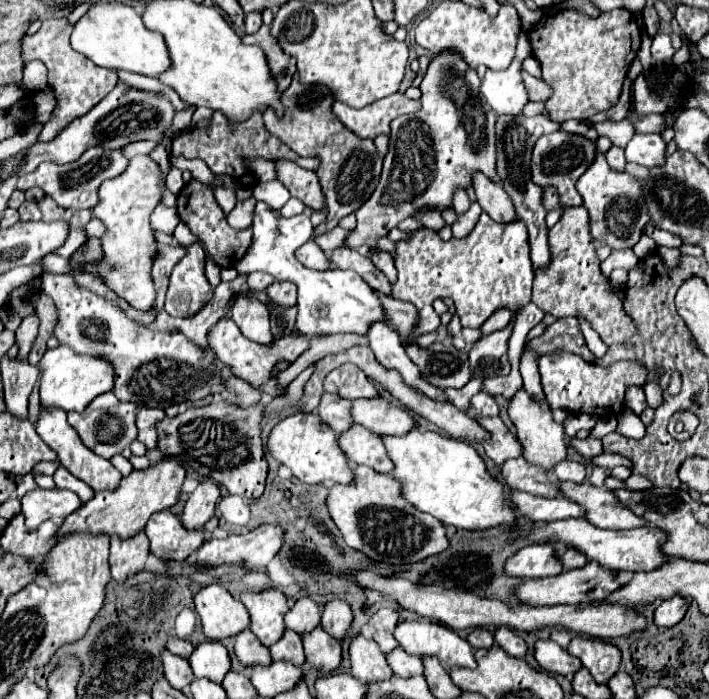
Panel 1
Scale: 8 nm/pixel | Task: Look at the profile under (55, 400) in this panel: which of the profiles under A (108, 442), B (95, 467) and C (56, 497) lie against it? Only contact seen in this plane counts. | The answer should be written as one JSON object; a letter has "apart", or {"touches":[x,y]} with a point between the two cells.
{"A":{"touches":[89,403]},"B":{"touches":[55,408]},"C":"apart"}

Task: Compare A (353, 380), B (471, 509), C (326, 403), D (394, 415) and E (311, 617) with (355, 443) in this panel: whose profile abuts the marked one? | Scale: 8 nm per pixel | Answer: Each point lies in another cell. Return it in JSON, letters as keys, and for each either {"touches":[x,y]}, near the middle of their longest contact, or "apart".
{"A":"apart","B":{"touches":[387,454]},"C":{"touches":[346,428]},"D":{"touches":[367,429]},"E":"apart"}

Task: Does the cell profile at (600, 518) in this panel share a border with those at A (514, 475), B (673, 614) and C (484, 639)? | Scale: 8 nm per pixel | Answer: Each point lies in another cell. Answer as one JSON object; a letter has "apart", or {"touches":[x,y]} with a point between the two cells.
{"A":{"touches":[556,487]},"B":"apart","C":"apart"}

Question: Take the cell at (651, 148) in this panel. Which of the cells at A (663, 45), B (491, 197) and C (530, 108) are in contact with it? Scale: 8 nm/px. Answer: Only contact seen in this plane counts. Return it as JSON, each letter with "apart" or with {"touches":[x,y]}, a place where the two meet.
{"A":"apart","B":"apart","C":"apart"}

